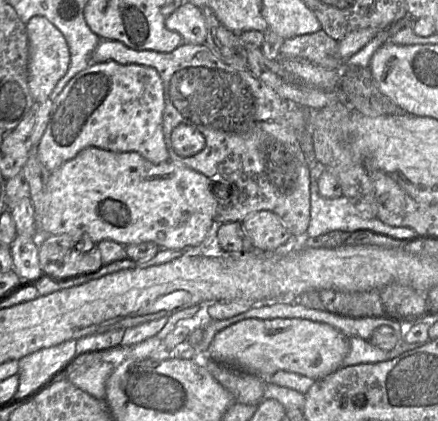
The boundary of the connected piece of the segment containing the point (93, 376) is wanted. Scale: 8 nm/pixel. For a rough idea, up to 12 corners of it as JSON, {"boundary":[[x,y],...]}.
{"boundary":[[101,362],[68,376],[77,388],[99,401],[115,365]]}

